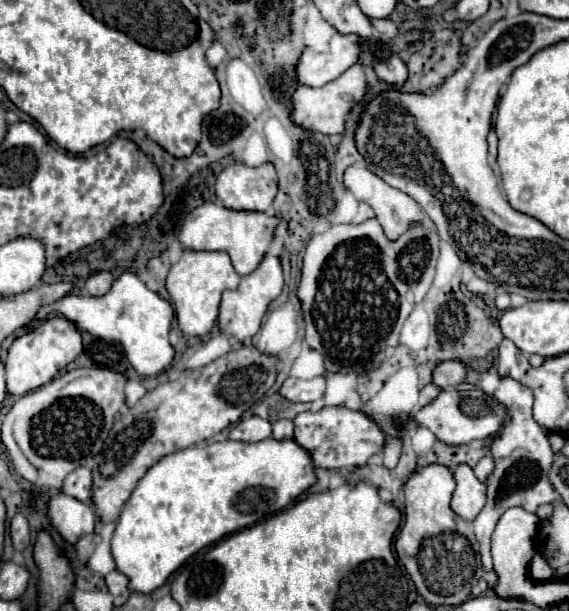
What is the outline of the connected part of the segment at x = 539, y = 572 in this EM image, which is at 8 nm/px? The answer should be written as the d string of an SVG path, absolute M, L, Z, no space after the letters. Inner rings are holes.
M537 553L537 555L531 559L529 575L531 575L535 581L549 581L549 579L553 579L553 569L551 569L551 567L547 565L547 561Z

